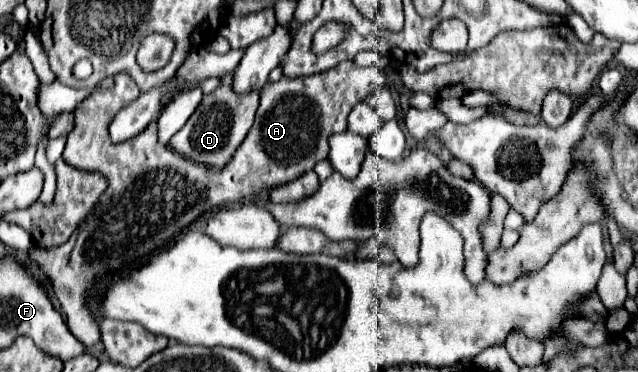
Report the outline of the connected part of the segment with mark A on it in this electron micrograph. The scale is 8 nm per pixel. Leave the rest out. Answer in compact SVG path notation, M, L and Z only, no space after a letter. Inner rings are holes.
M348 60L326 74L300 80L282 76L278 82L266 84L260 94L256 120L244 138L244 144L240 144L232 160L216 172L210 172L200 164L194 166L194 162L184 160L170 148L158 144L156 124L150 124L132 140L112 144L107 123L142 92L128 74L114 76L112 90L95 90L94 96L76 108L76 126L68 136L62 160L76 168L106 176L108 188L100 198L100 210L96 204L84 220L84 226L80 224L70 242L60 248L30 250L30 258L42 266L54 284L70 332L82 340L86 348L100 340L98 324L94 324L94 316L86 306L86 292L96 276L144 264L148 256L164 248L170 238L182 232L200 214L218 204L252 198L266 188L286 184L312 170L316 162L328 158L328 136L334 134L334 126L340 126L342 132L354 104L366 100L374 90L380 90L384 86L384 76L384 70L378 66L362 68Z

